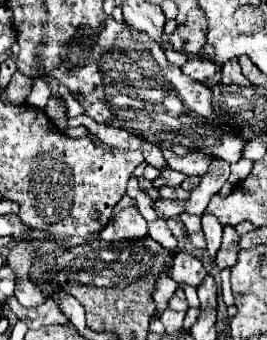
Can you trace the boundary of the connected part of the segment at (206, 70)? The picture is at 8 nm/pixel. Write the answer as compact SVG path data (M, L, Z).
M189 58L187 64L181 68L183 74L187 74L187 76L199 80L199 82L211 78L217 70L219 70L217 64L213 64L213 62L205 62L205 60L201 60L201 58Z

